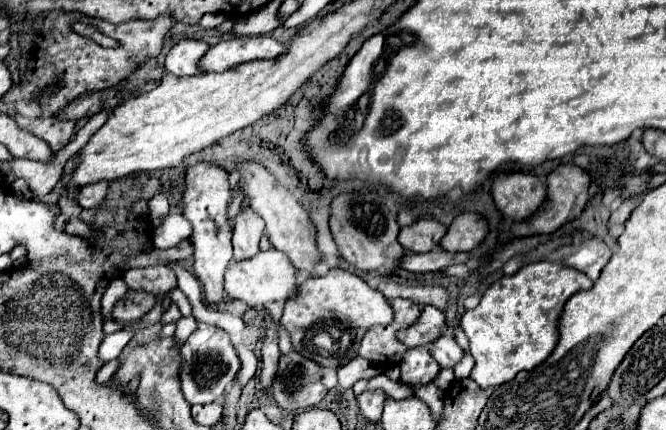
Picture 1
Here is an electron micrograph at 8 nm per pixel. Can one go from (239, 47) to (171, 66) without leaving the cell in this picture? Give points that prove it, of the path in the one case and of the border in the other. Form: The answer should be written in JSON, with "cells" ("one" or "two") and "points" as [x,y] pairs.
{"cells":"two","points":[[205,73],[205,70],[201,69],[199,63],[202,61],[202,58],[207,54],[207,51],[211,48],[211,44]]}

